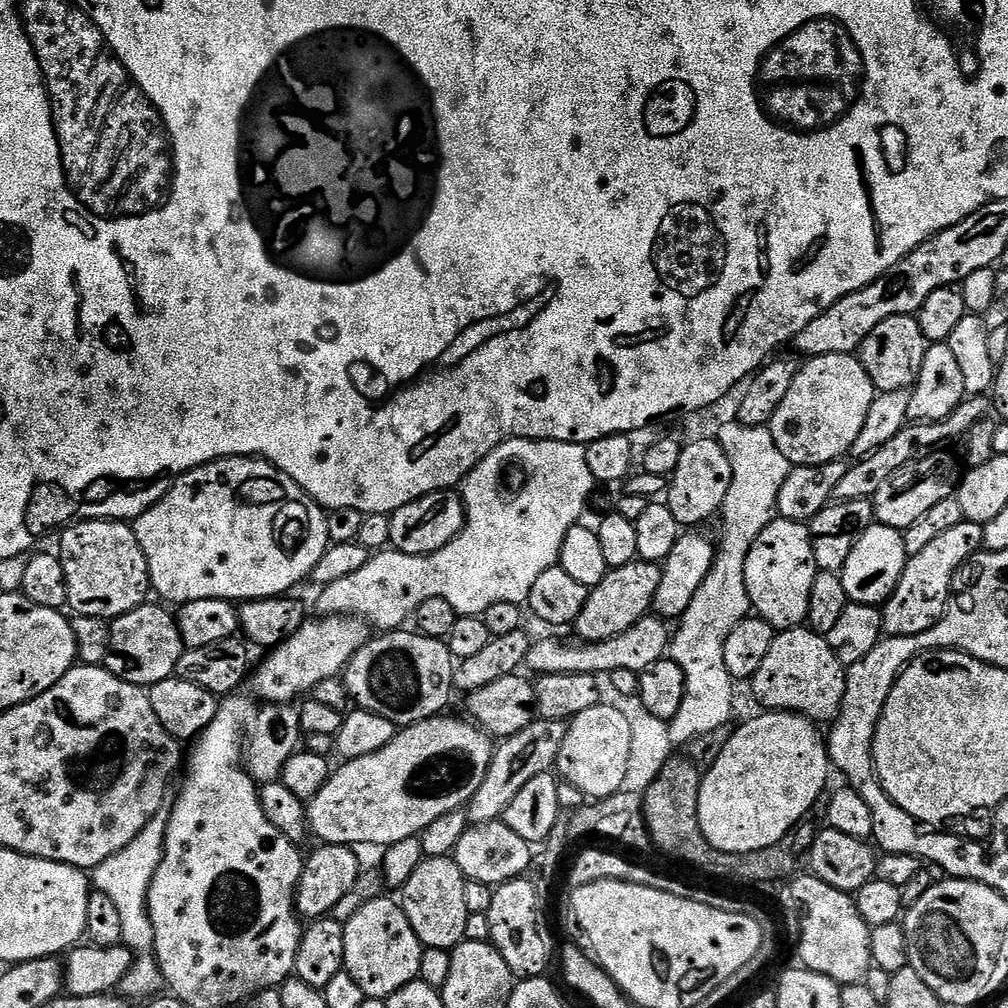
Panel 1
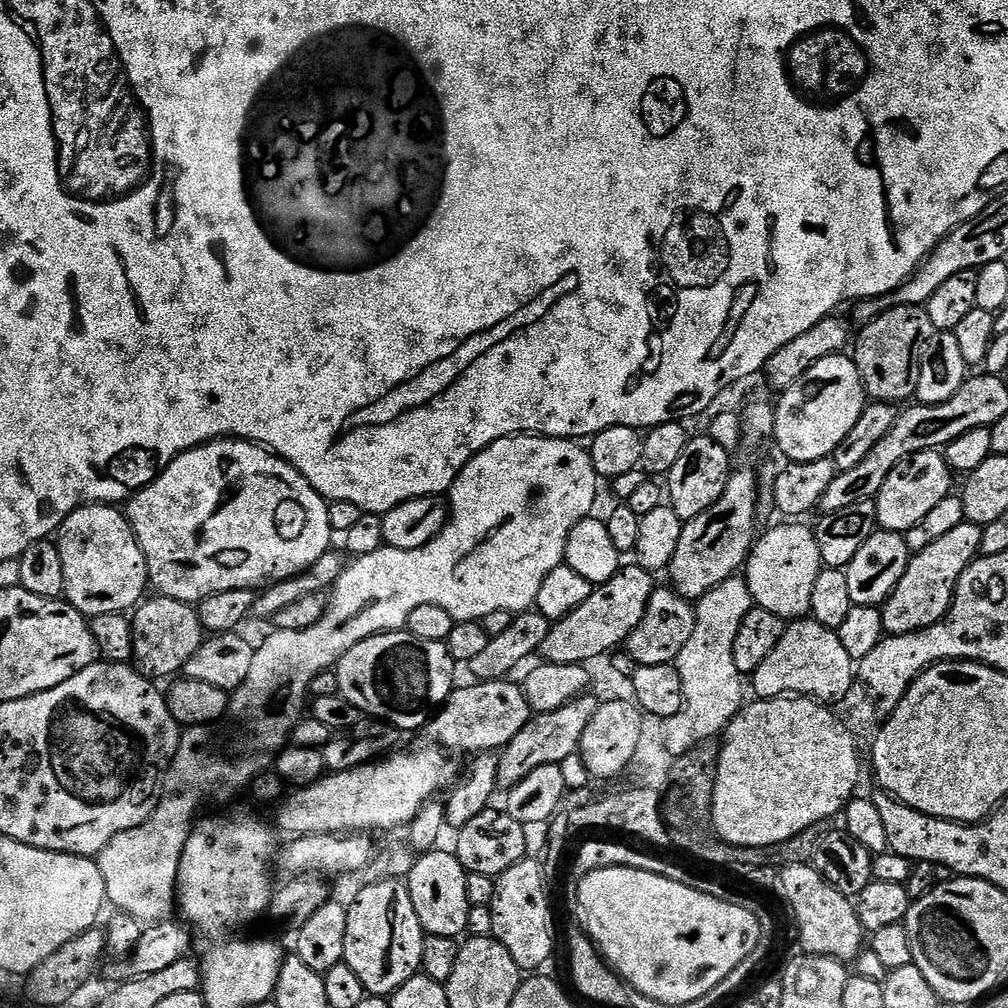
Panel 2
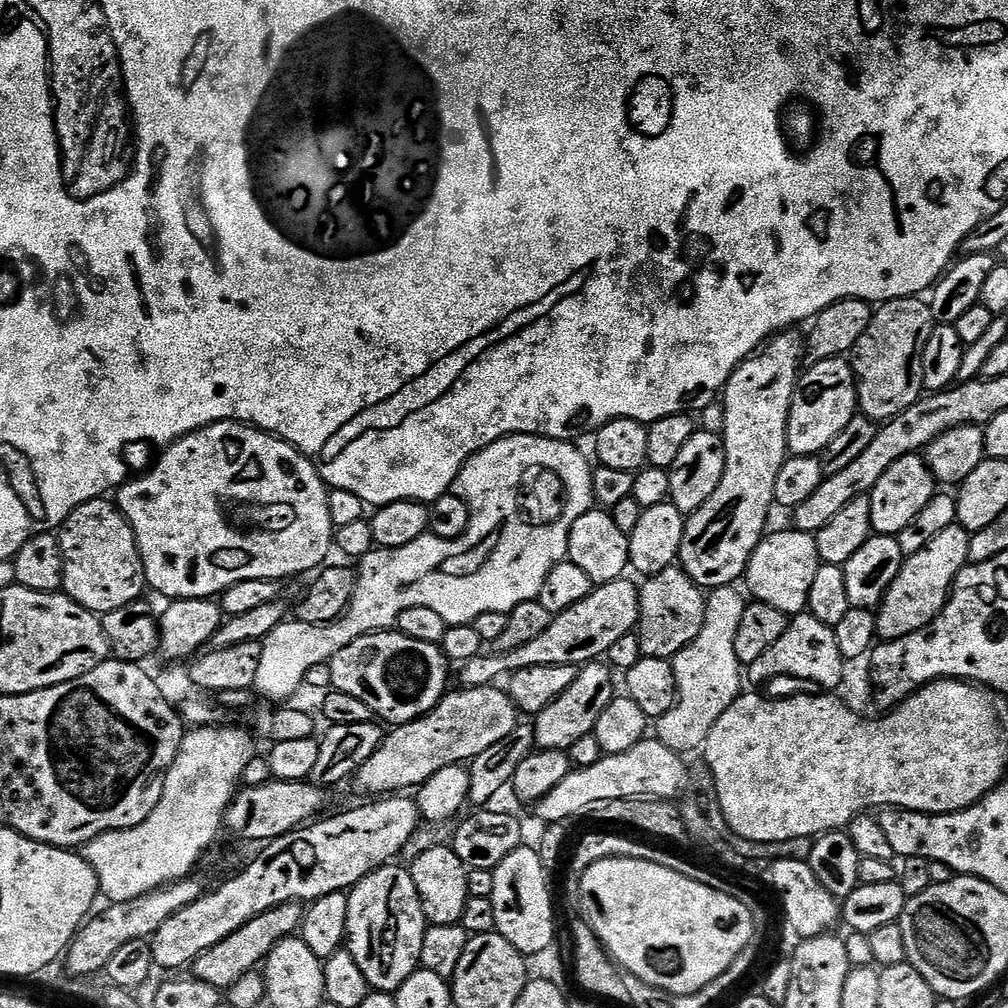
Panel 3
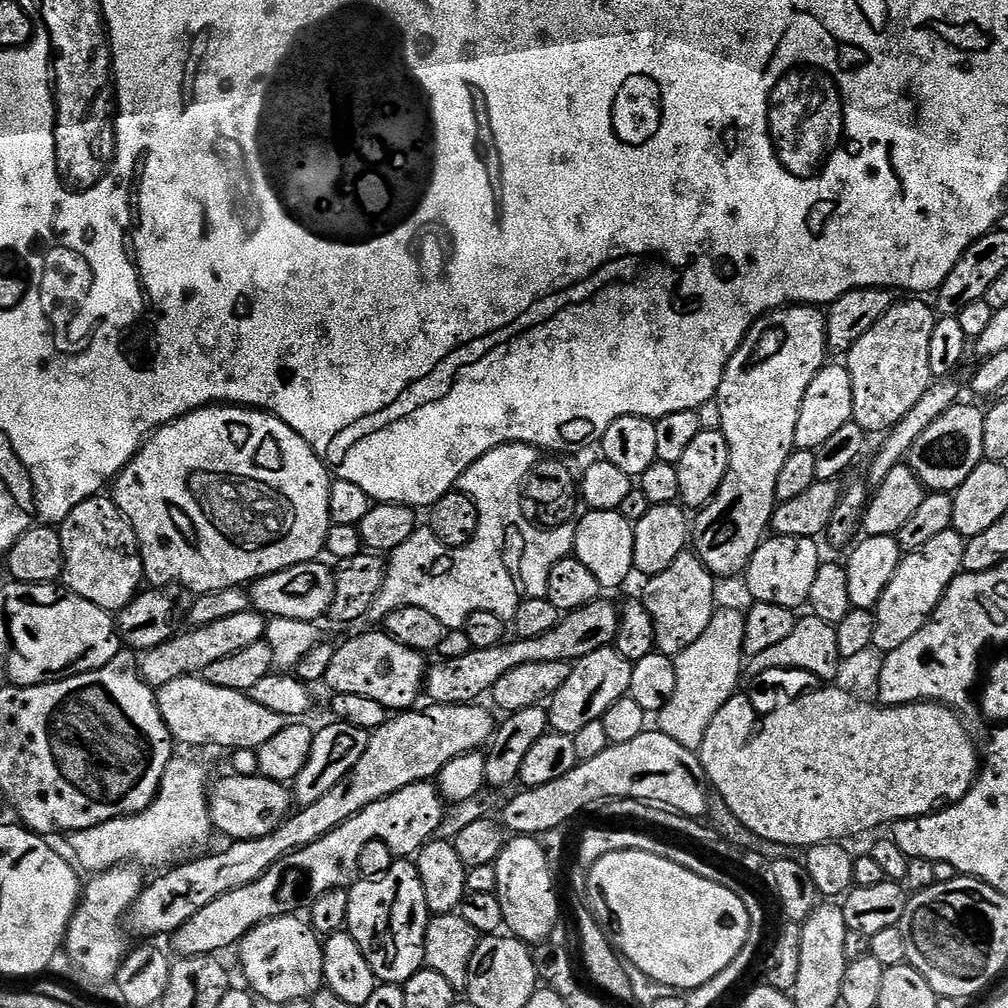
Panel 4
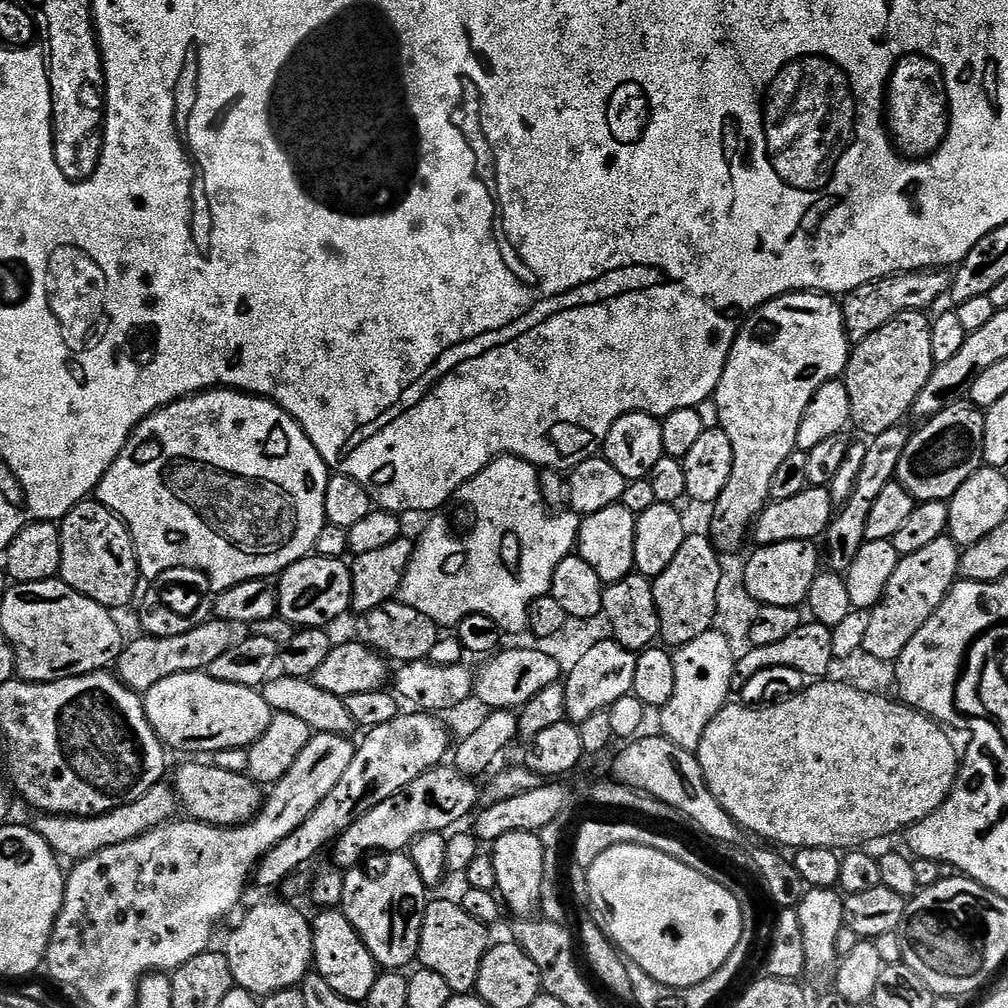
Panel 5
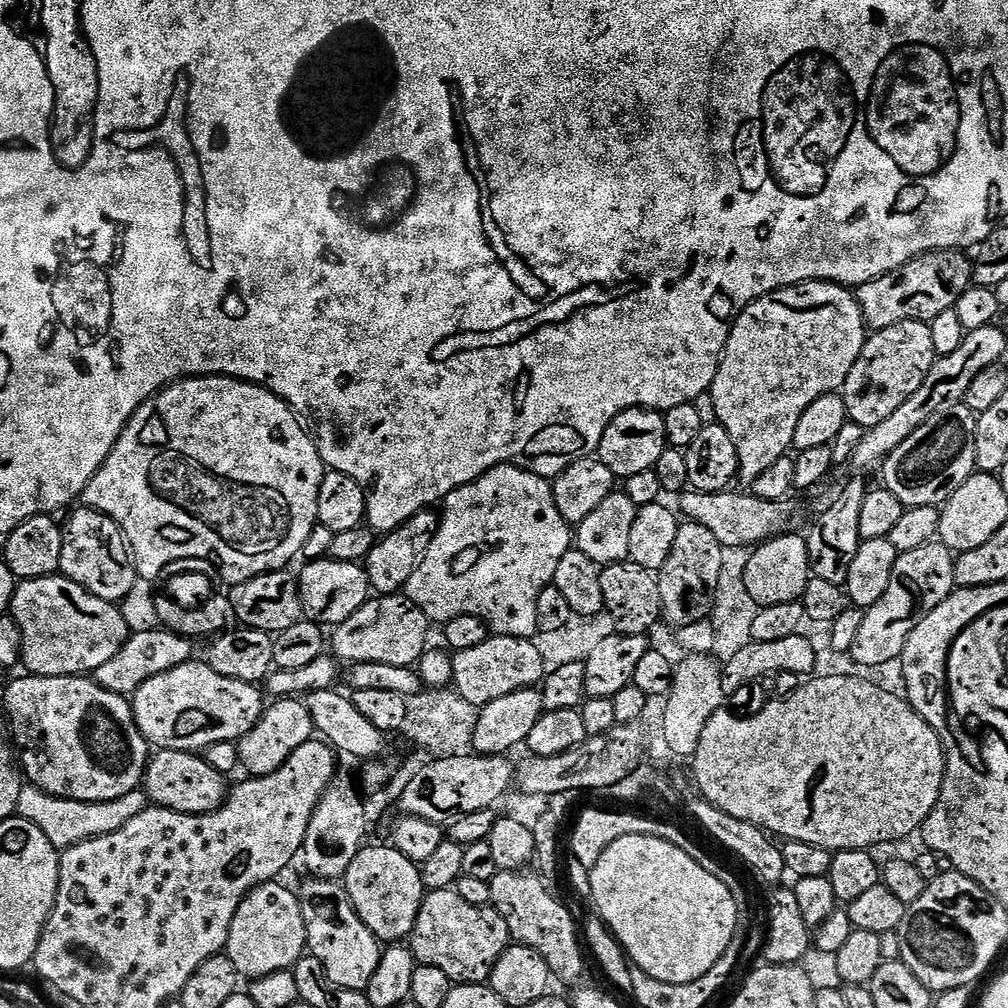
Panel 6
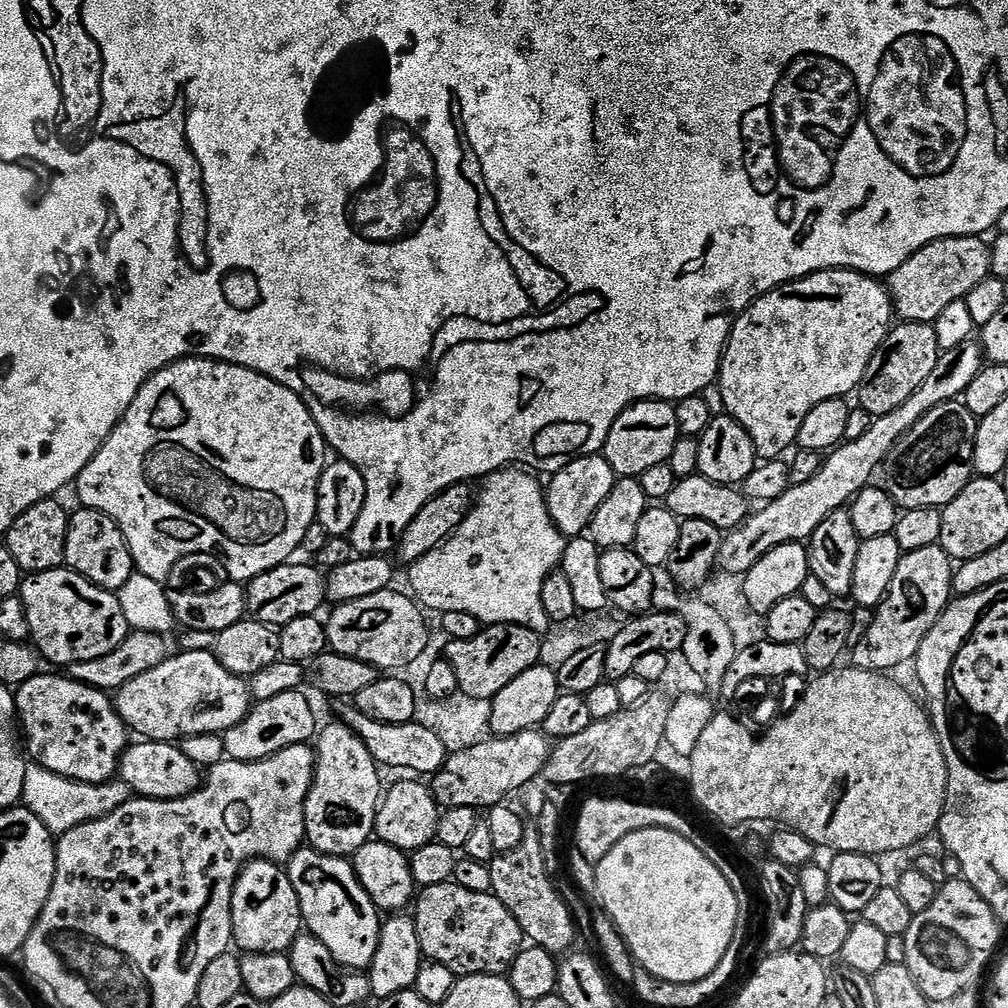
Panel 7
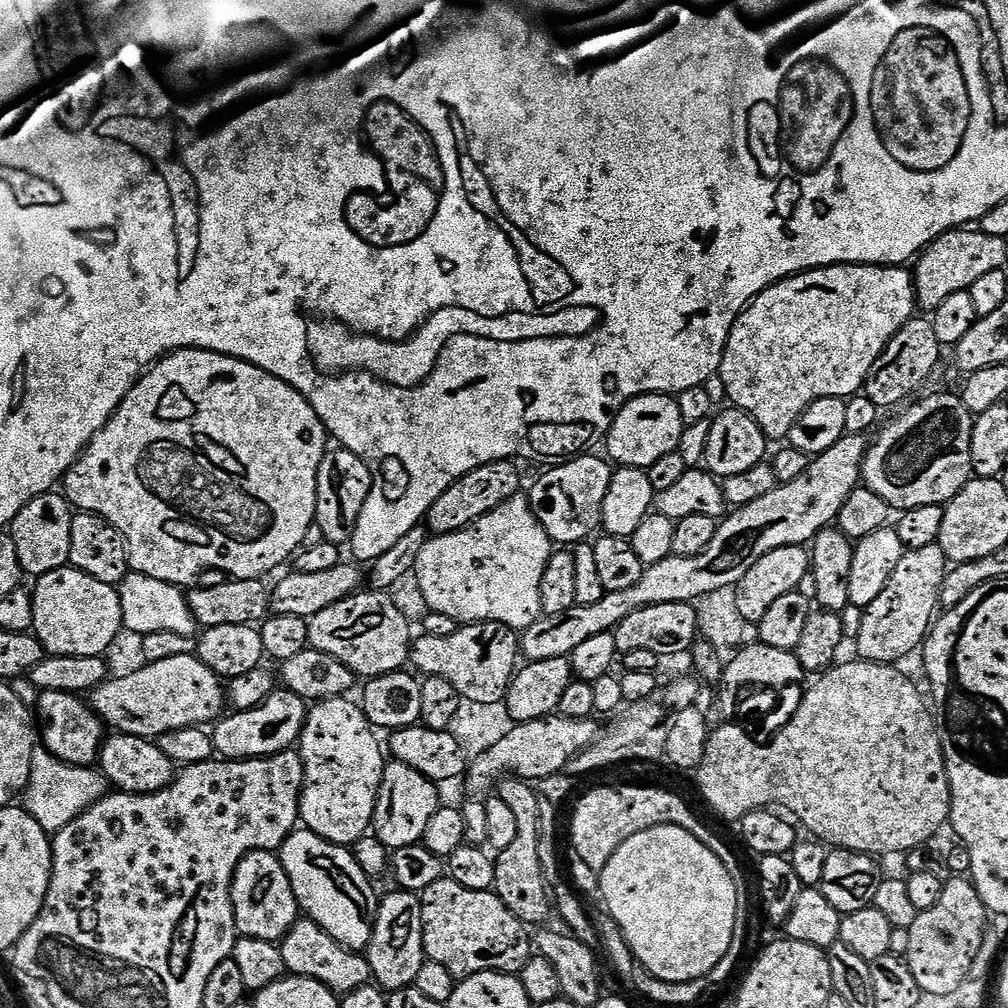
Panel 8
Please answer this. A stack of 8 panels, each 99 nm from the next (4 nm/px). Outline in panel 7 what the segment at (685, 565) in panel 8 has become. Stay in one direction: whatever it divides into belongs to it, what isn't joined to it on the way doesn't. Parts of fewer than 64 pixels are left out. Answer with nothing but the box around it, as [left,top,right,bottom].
[716,339,985,577]

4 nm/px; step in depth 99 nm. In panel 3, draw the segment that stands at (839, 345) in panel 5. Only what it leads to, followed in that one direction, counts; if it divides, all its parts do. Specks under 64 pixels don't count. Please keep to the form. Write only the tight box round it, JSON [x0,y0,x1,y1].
[679,330,806,590]

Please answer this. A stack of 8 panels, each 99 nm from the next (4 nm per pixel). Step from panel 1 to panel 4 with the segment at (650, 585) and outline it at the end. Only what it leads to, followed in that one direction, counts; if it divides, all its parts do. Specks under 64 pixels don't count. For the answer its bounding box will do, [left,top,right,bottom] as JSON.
[423,598,620,704]

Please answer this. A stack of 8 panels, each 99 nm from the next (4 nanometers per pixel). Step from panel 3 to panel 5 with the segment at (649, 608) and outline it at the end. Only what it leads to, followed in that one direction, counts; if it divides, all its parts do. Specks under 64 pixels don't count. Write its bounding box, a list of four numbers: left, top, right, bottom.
[651,535,721,646]

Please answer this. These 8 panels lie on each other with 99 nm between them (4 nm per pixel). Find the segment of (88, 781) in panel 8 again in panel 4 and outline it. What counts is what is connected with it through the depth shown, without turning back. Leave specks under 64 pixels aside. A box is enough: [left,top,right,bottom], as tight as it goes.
[67,754,214,874]

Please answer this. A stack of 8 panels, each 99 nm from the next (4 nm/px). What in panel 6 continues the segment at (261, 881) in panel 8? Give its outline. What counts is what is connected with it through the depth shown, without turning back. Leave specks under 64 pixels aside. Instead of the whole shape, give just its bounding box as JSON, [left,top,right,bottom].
[226,882,307,981]

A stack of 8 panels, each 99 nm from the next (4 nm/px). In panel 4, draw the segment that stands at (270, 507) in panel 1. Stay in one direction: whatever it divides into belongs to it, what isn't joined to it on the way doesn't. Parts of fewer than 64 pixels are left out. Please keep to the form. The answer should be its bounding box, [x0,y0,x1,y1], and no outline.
[110,406,333,594]

